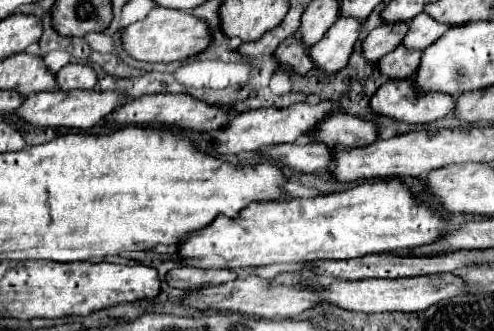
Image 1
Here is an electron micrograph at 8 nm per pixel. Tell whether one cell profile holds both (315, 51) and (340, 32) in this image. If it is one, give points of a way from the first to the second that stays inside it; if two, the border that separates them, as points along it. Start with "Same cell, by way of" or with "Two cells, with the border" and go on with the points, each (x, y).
Same cell, by way of (317, 52)

